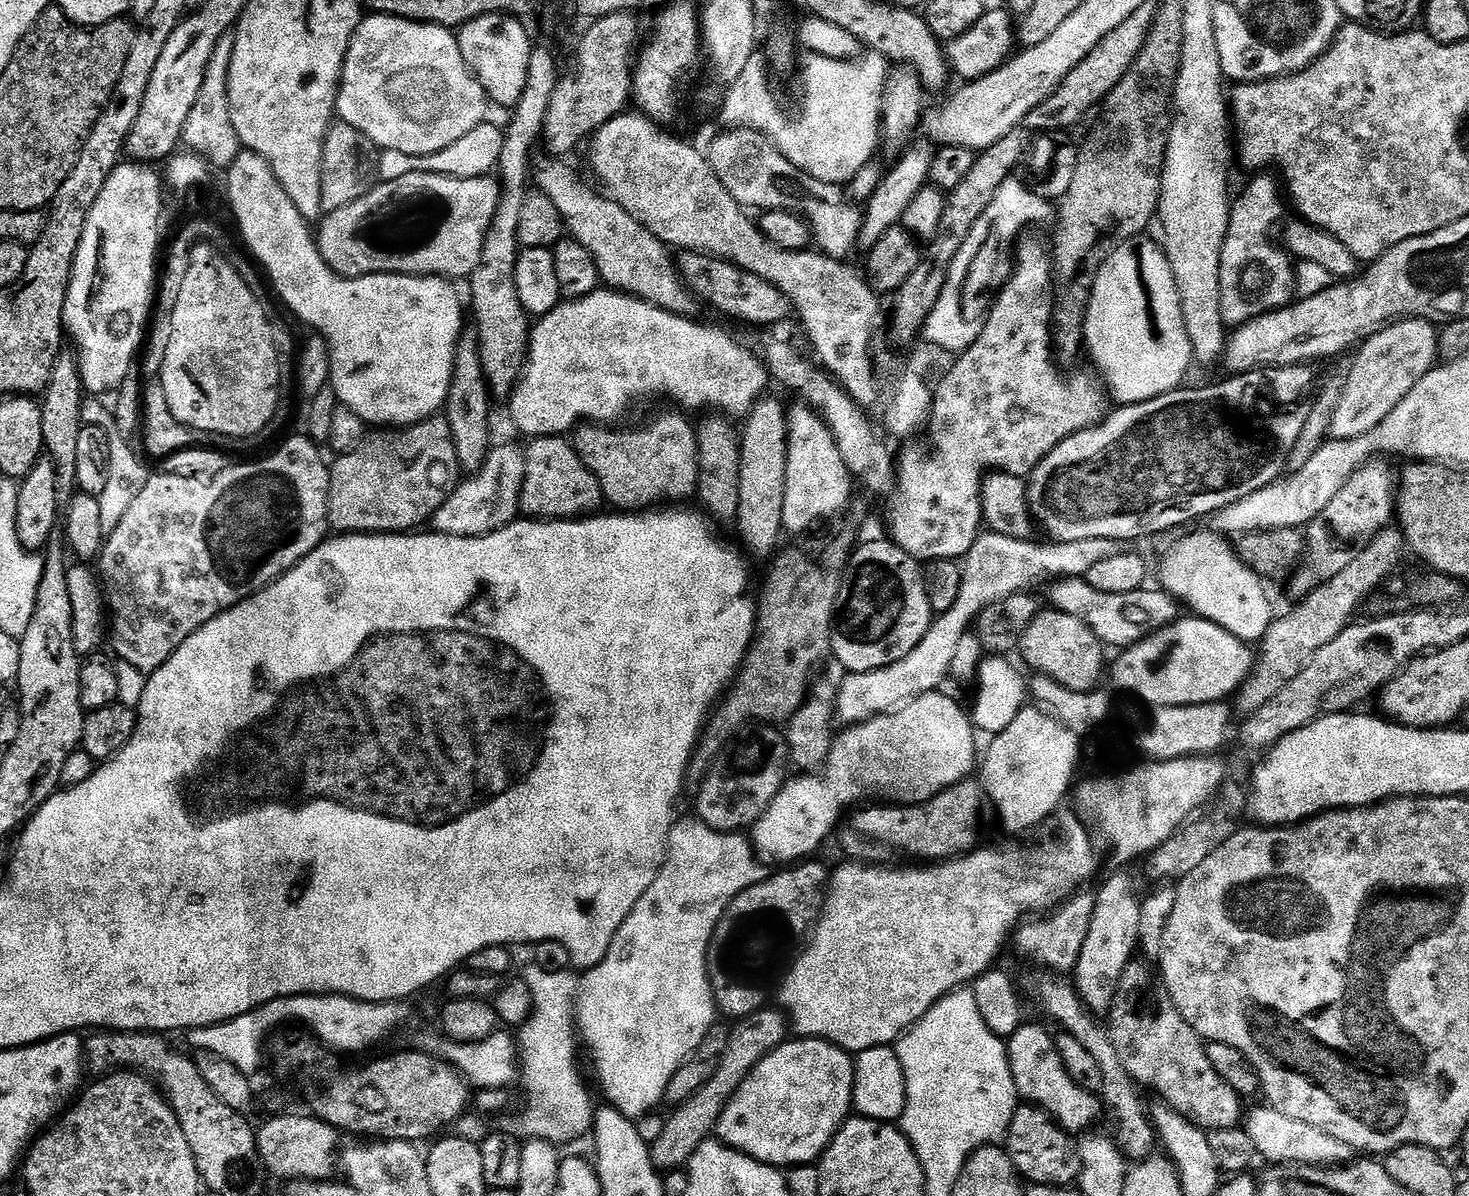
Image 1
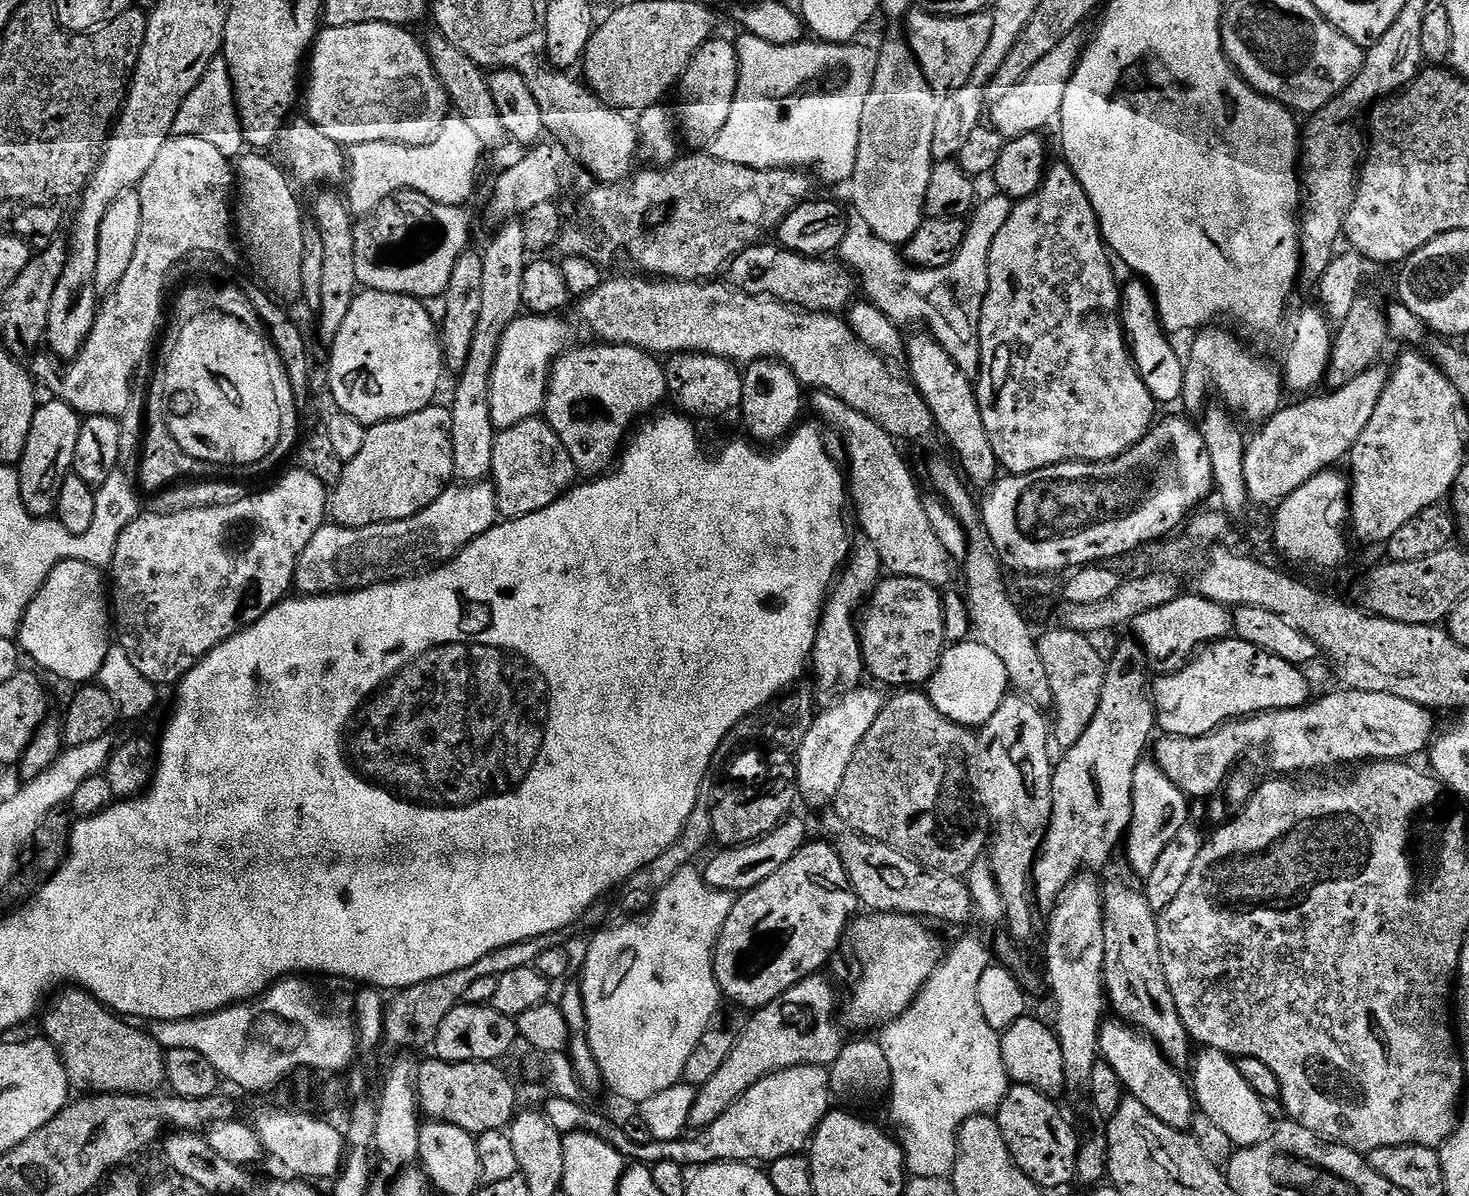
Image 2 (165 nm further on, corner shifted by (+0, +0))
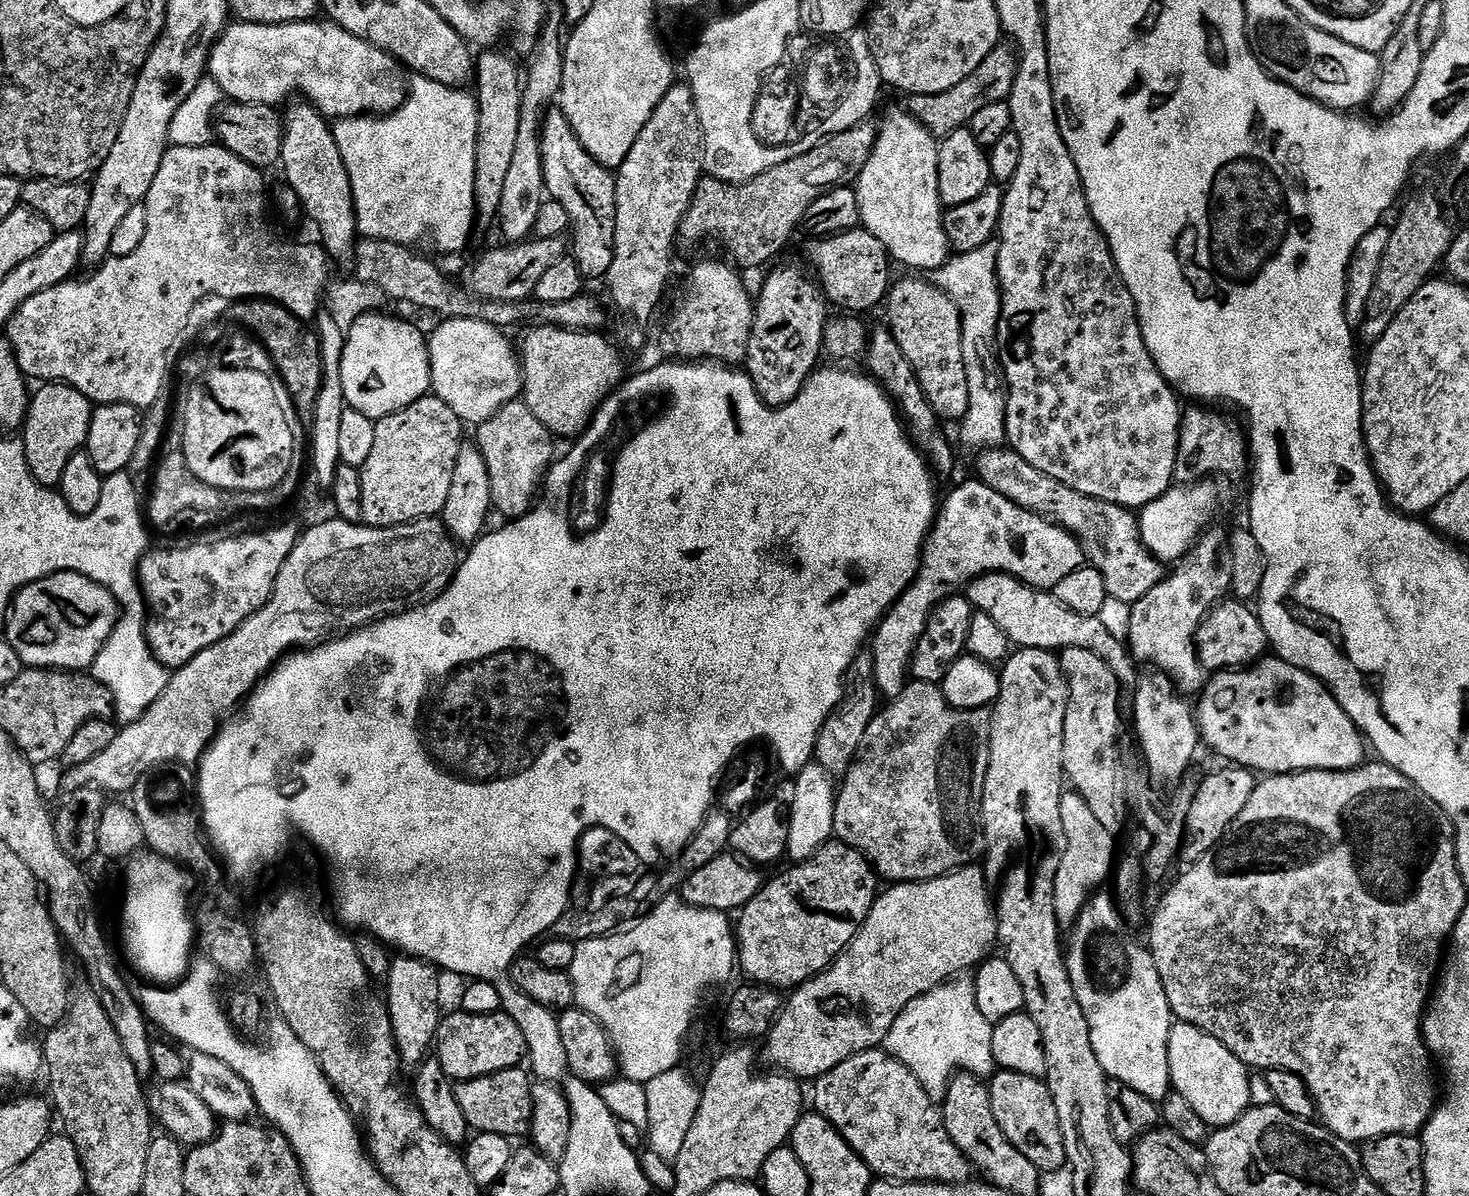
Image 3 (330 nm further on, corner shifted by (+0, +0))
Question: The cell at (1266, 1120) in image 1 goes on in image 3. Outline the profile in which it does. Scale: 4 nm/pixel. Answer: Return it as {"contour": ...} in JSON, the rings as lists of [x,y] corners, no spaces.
{"contour":[[[1173,1023],[1170,1030],[1170,1078],[1175,1092],[1213,1129],[1225,1128],[1247,1112],[1250,1098],[1250,1069],[1218,1038],[1189,1024]]]}

